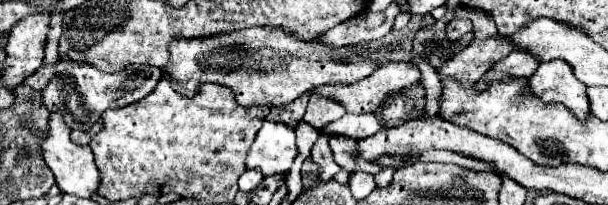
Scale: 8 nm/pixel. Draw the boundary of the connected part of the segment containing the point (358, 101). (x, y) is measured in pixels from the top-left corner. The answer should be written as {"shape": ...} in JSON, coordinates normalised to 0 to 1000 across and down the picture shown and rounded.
{"shape":[[[658,298],[658,307],[638,307],[638,317],[628,317],[622,346],[615,346],[612,366],[605,366],[602,385],[595,395],[586,395],[579,415],[563,415],[563,405],[553,405],[553,415],[536,415],[536,424],[520,424],[516,454],[526,454],[526,463],[543,463],[549,483],[556,483],[572,551],[605,551],[605,541],[618,541],[641,463],[648,454],[658,454],[664,434],[674,434],[674,424],[684,424],[691,405],[691,337],[674,307],[674,298]]]}

